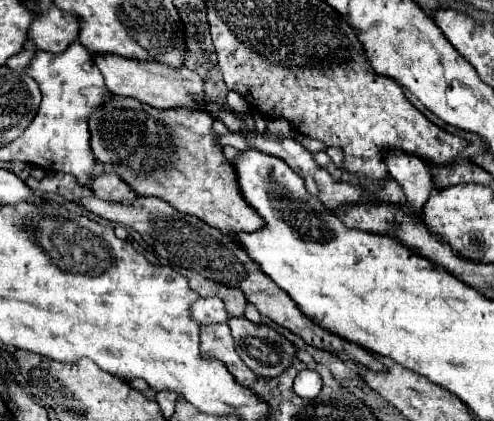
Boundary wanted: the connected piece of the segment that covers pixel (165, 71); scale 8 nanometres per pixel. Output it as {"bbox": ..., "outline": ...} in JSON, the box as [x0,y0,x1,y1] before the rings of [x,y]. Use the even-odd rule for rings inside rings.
{"bbox":[92,54,204,110],"outline":[[[92,54],[92,60],[98,66],[98,70],[102,72],[104,84],[112,94],[130,96],[142,104],[150,104],[160,110],[178,108],[178,106],[188,106],[188,108],[198,110],[198,104],[194,104],[194,100],[190,100],[190,96],[204,96],[204,82],[200,80],[200,76],[196,72],[192,72],[186,66],[172,68],[172,66],[152,60],[152,58],[136,60],[136,58],[122,58],[118,54]]]}

